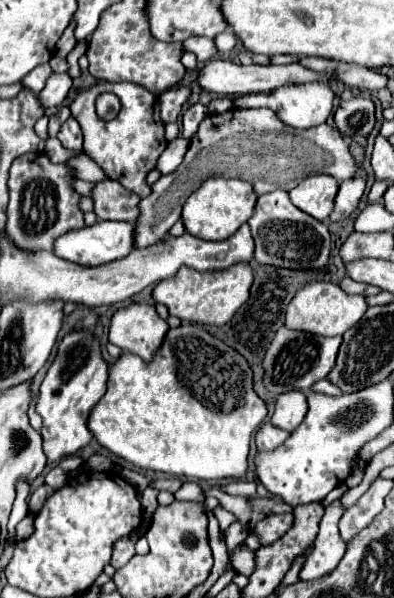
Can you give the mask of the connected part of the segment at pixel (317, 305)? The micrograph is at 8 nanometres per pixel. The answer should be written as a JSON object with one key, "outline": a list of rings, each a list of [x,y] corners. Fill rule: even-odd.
{"outline":[[[314,281],[304,285],[290,301],[286,309],[286,327],[296,331],[306,331],[312,335],[322,335],[322,337],[344,335],[352,325],[356,325],[356,321],[366,313],[366,309],[368,303],[362,295],[348,295],[334,283]]]}

